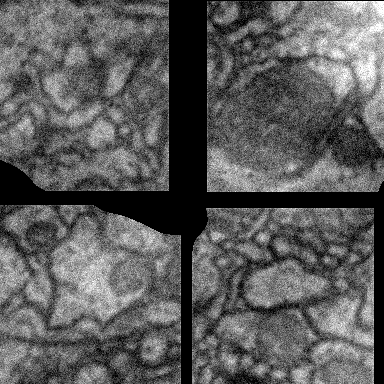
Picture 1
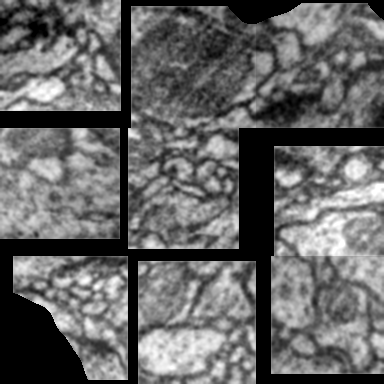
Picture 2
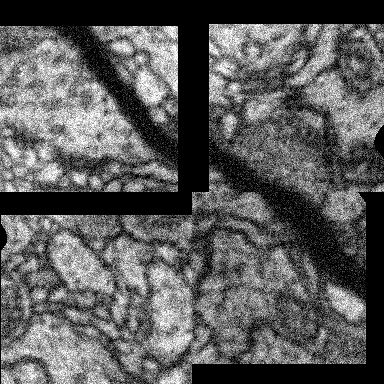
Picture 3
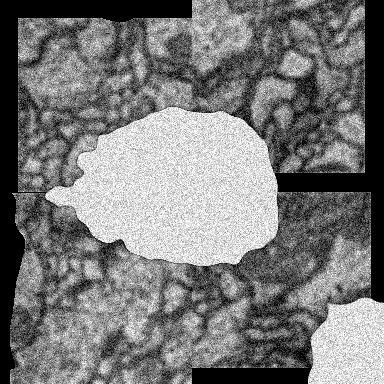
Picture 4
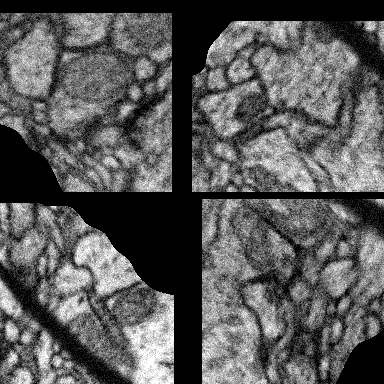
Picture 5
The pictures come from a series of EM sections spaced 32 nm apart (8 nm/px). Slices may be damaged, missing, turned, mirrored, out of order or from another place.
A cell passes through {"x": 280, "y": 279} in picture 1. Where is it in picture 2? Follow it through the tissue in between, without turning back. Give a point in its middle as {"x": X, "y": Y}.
{"x": 181, "y": 352}

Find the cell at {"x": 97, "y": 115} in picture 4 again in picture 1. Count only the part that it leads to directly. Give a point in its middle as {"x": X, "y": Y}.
{"x": 310, "y": 237}

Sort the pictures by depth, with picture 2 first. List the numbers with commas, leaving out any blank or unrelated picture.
2, 1, 3, 5, 4

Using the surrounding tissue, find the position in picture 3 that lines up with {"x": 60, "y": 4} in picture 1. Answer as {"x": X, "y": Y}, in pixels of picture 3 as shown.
{"x": 90, "y": 153}

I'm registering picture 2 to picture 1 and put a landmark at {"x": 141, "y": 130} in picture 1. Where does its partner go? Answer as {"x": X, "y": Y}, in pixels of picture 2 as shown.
{"x": 95, "y": 72}

